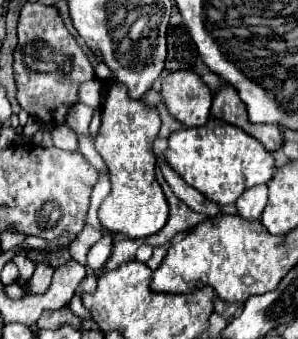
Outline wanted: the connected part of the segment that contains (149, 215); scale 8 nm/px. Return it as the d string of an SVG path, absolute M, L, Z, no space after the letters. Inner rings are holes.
M113 83L103 101L101 127L95 137L95 147L109 167L111 193L99 207L99 221L111 233L123 233L131 239L143 239L161 231L167 223L167 199L155 181L155 153L153 141L159 133L161 121L155 109L135 101L127 95L127 87Z

